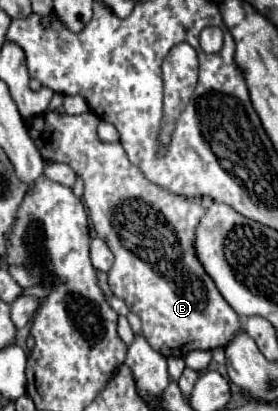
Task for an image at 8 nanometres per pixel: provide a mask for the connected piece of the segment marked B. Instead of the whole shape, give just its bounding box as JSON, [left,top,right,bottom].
[26,110,242,358]

